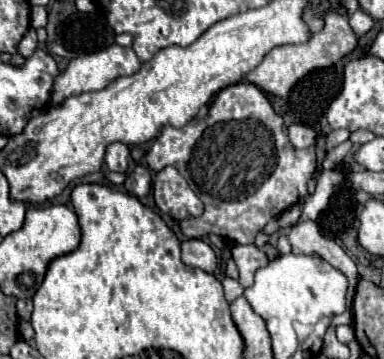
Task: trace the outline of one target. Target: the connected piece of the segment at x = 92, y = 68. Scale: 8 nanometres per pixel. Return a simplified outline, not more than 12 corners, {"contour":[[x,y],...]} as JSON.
{"contour":[[113,44],[80,55],[57,76],[51,104],[103,90],[141,60]]}

